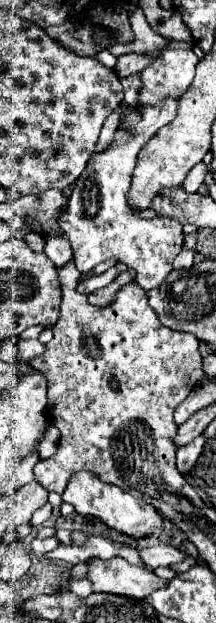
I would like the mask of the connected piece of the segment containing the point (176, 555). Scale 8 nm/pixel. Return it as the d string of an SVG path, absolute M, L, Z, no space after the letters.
M161 544L161 546L153 546L153 548L145 548L139 550L141 558L145 564L149 564L151 568L157 566L171 566L177 562L183 562L189 554L185 550L181 550L179 546L169 546L169 544Z

